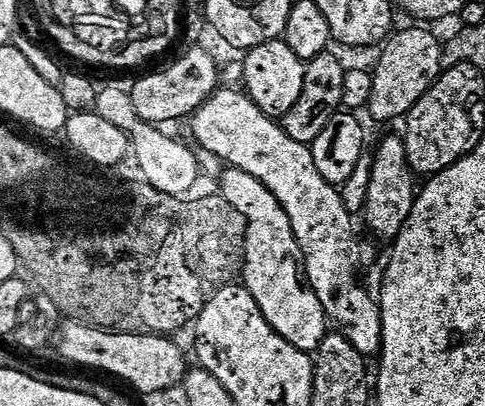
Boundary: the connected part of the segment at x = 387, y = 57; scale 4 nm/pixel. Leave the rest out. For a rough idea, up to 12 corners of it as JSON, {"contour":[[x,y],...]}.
{"contour":[[420,25],[397,31],[373,66],[368,114],[410,113],[444,69],[444,47]]}

